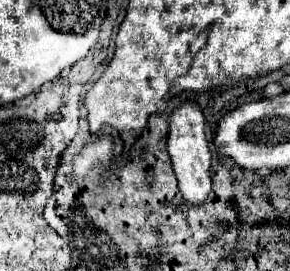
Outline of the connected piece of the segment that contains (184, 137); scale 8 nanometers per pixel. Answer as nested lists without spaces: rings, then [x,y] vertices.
[[[187,101],[173,111],[171,121],[169,121],[167,149],[169,149],[169,155],[173,159],[173,171],[175,171],[177,181],[179,181],[179,191],[183,193],[183,197],[189,203],[201,205],[211,191],[211,175],[209,175],[211,153],[209,153],[207,139],[205,139],[205,119],[203,119],[201,109],[195,103]]]

